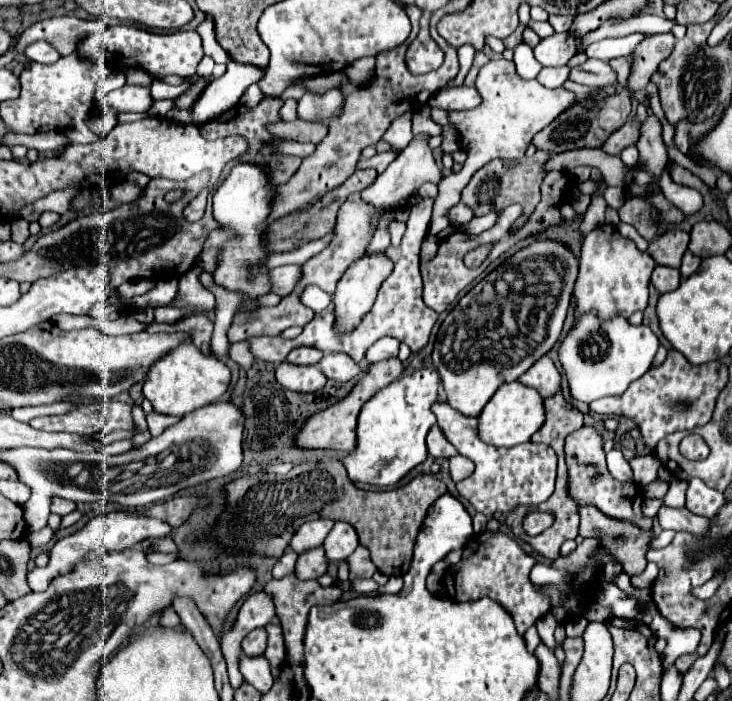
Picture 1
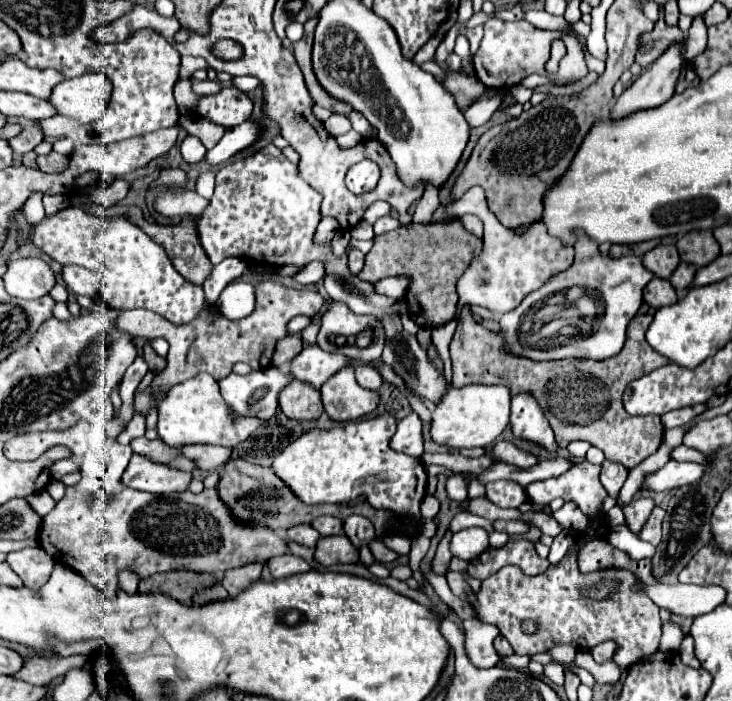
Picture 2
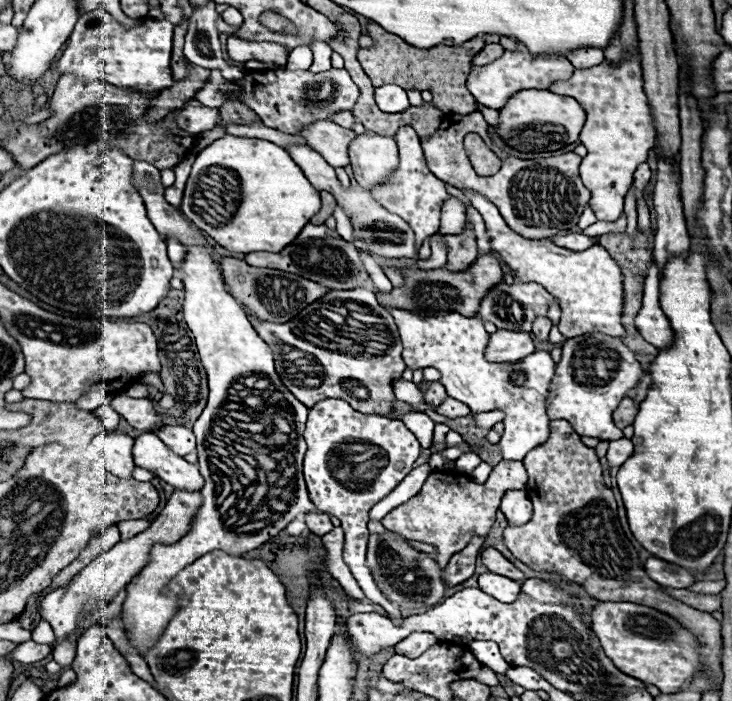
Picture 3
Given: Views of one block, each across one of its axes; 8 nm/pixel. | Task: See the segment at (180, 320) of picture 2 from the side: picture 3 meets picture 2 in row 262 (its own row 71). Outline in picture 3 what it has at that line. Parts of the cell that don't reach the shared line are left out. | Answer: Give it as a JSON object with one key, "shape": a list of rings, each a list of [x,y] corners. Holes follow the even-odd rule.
{"shape":[[[106,10],[88,12],[78,18],[76,28],[70,34],[68,48],[58,60],[58,70],[62,74],[78,74],[80,80],[102,78],[118,88],[158,96],[162,90],[174,86],[170,70],[172,30],[174,24],[152,18],[146,18],[144,24],[128,30]]]}

